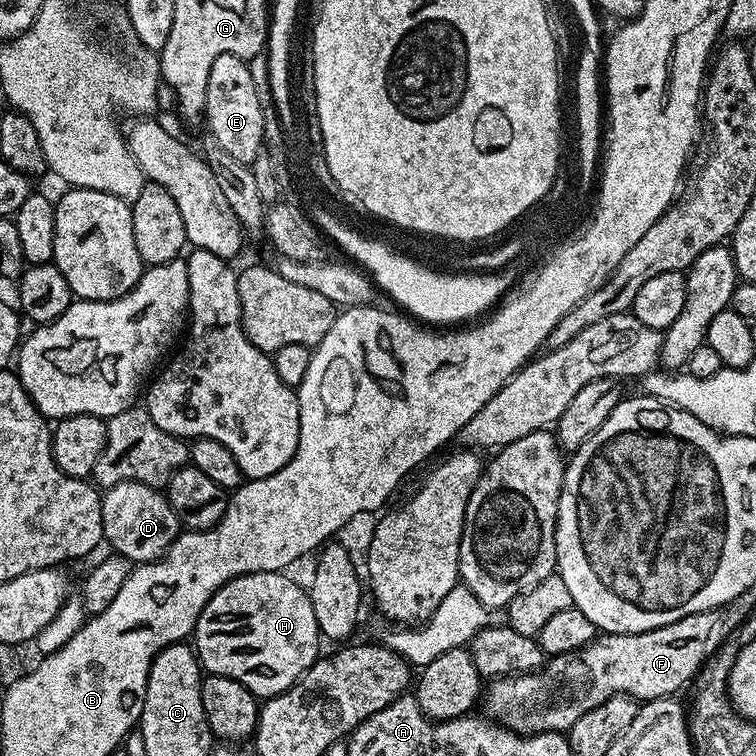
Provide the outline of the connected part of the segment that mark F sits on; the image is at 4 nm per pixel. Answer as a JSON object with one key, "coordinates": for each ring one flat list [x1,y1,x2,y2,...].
{"coordinates":[[715,611,699,612,649,632,635,632,634,634,614,632,597,635,596,639,591,640,584,648,551,657,546,666,535,672,522,672,514,676,493,679,489,683,492,685,489,688,487,685,482,692,482,708,483,704,485,708,483,711,491,714,497,723,503,724,511,732,517,732,519,736,537,736,543,732,564,734,574,726,574,722,578,722,578,718,582,718,582,714,594,710,594,706,602,706,602,702,606,702,611,696,617,694,631,696,637,702,672,696,688,679,689,683,704,667,704,661,713,643,712,635,716,632,716,616]]}

